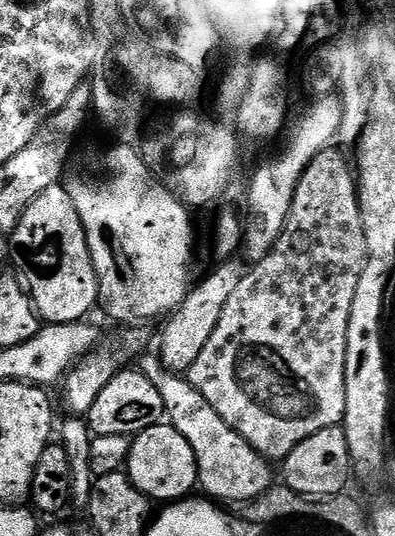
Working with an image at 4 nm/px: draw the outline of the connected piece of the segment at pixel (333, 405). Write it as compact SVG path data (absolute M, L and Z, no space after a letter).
M332 148L321 152L305 168L301 180L297 184L297 192L293 196L293 204L289 208L289 216L281 236L273 244L273 248L259 262L250 267L248 274L244 273L239 279L237 288L233 288L233 296L229 296L223 305L221 318L213 328L213 336L201 348L197 360L185 371L185 377L201 396L237 432L255 449L263 458L272 463L282 463L284 458L301 444L309 436L321 432L321 428L333 428L342 423L345 416L345 352L347 351L347 337L349 336L349 312L353 308L353 290L355 280L361 276L363 267L363 225L361 224L361 212L359 211L359 191L357 189L357 178L352 167L343 159L340 149Z

